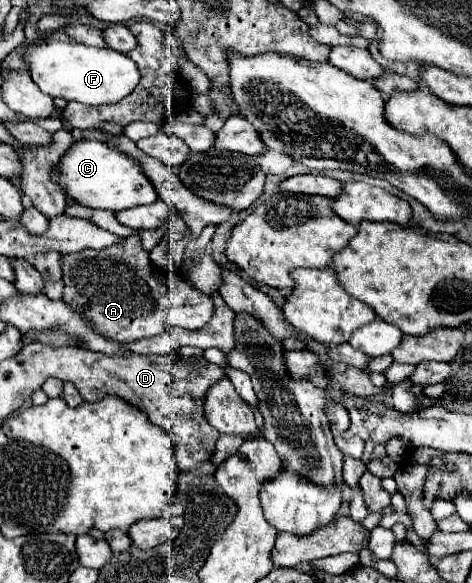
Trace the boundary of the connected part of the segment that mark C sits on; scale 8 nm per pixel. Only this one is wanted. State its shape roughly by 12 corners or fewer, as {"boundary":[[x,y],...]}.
{"boundary":[[79,140],[51,180],[69,200],[119,212],[153,204],[139,164]]}

